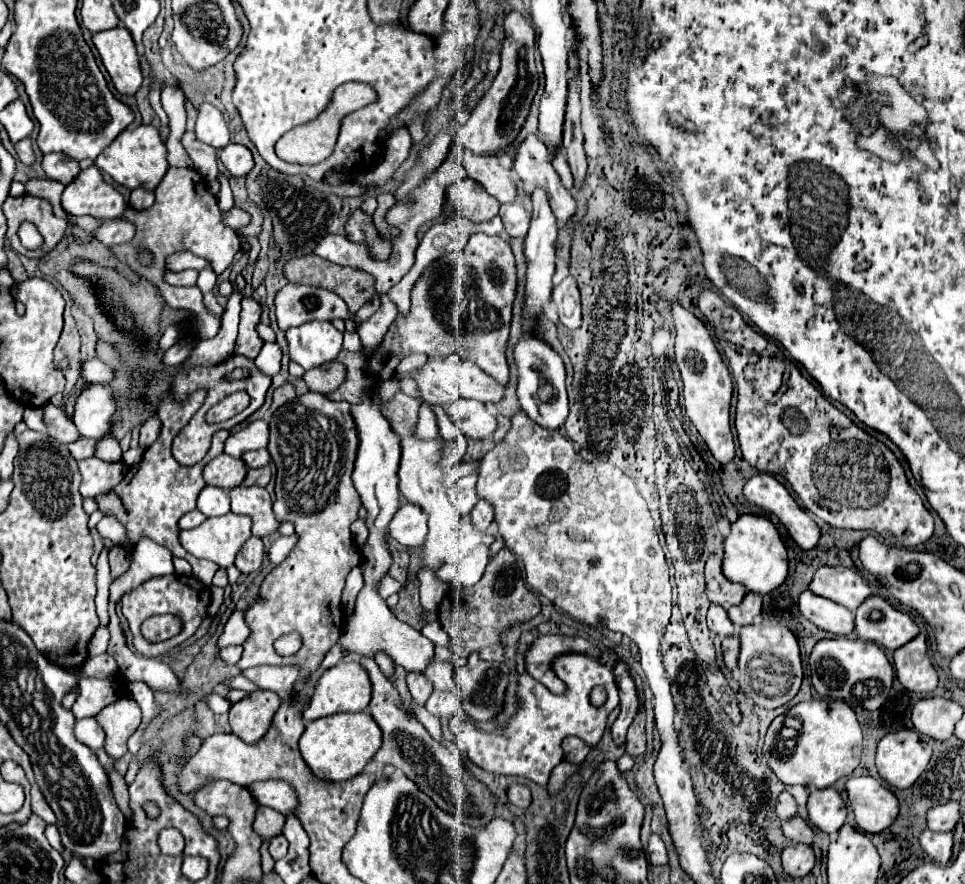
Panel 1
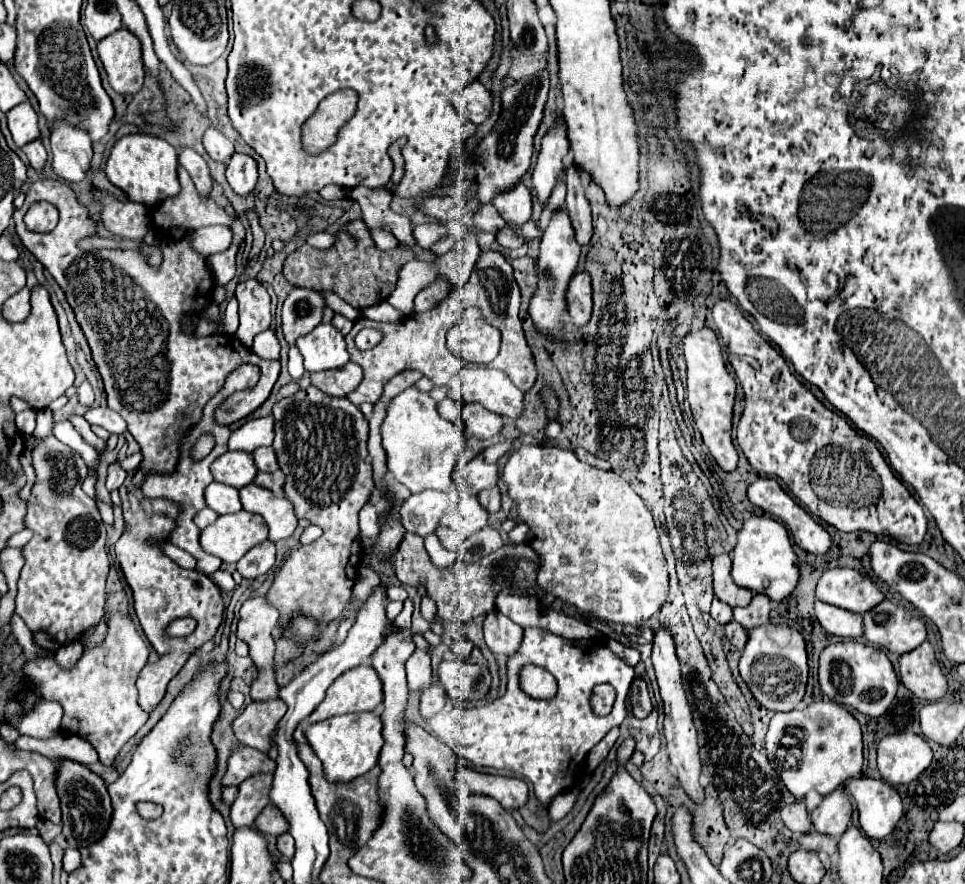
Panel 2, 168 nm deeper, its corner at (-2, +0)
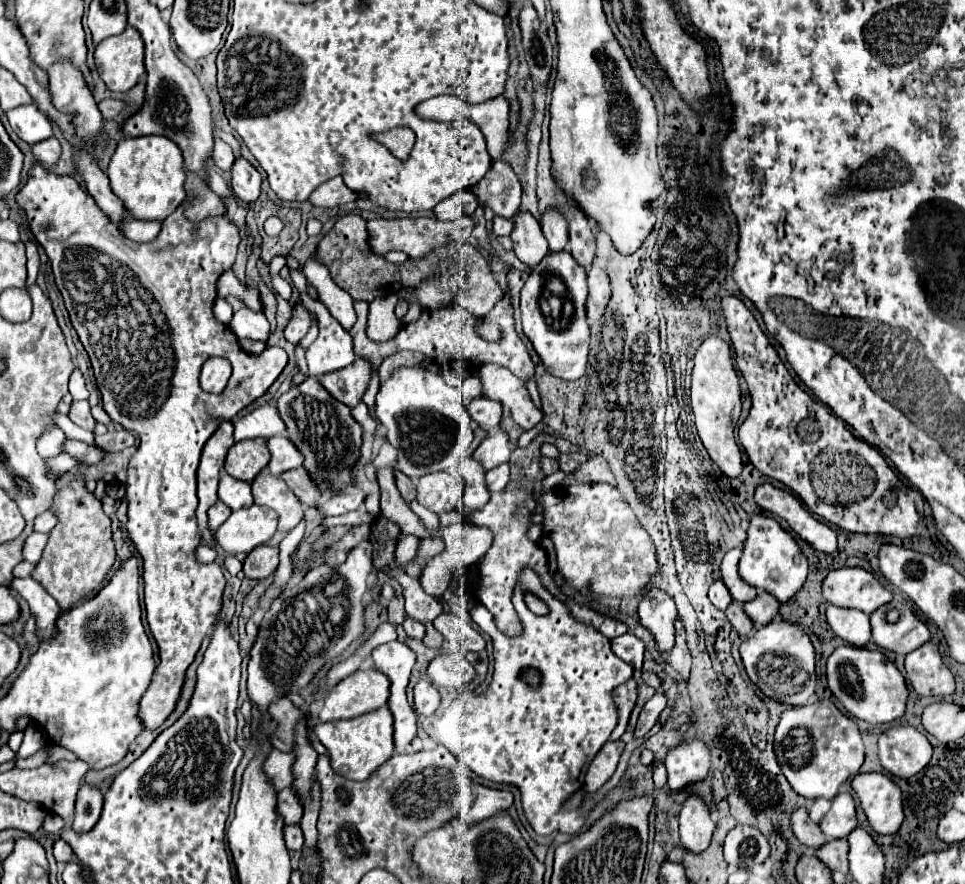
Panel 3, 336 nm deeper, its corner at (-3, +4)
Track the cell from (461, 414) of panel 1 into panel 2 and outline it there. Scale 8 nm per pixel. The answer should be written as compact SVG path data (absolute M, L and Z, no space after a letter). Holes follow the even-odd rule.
M466 403L462 407L462 421L466 423L466 429L480 439L488 439L502 429L502 417L488 411L480 403Z

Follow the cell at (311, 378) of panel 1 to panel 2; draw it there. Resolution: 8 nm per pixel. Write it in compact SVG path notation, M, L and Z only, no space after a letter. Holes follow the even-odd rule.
M348 363L342 369L312 373L312 385L324 391L330 397L348 397L362 381L362 367L356 363Z

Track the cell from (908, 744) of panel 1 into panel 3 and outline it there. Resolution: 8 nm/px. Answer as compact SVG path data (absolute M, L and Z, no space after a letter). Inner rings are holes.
M891 727L879 737L879 761L895 777L919 773L933 755L933 747L915 727Z

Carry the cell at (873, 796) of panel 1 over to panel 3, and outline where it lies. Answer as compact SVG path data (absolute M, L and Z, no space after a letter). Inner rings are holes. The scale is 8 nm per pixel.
M859 773L851 781L867 821L875 833L897 833L903 823L901 789L883 773Z

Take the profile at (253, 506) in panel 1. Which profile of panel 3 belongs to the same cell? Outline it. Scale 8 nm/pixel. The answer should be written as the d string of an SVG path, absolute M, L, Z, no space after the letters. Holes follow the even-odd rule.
M265 471L253 479L251 489L257 505L267 505L273 511L277 511L279 531L291 531L303 519L303 509L299 499L279 477Z

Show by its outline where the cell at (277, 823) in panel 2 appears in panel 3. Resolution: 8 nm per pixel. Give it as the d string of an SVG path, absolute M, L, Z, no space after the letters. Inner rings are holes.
M289 787L277 793L277 811L279 811L279 815L283 815L283 821L287 825L301 821L301 817L303 817L301 801L297 799L297 795Z

